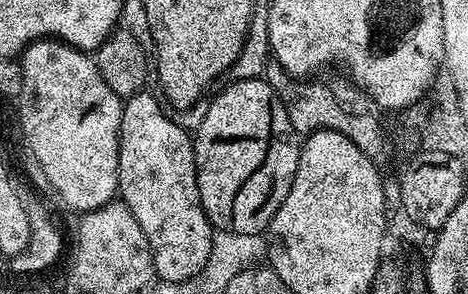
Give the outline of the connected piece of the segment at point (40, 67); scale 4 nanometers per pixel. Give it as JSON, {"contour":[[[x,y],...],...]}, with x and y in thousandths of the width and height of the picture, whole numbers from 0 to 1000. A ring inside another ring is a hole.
{"contour":[[[100,126],[81,133],[64,150],[43,190],[47,221],[47,313],[38,320],[34,361],[38,361],[38,418],[47,429],[47,459],[56,469],[56,486],[64,497],[64,514],[73,524],[73,541],[81,551],[81,568],[90,578],[94,605],[107,619],[107,636],[165,724],[182,724],[203,718],[216,704],[224,704],[252,663],[252,456],[256,452],[256,425],[261,422],[261,354],[263,340],[252,333],[248,316],[239,316],[239,303],[231,303],[231,289],[222,276],[222,262],[214,262],[209,245],[209,218],[182,173],[169,173],[162,160],[150,160],[130,133]]]}

